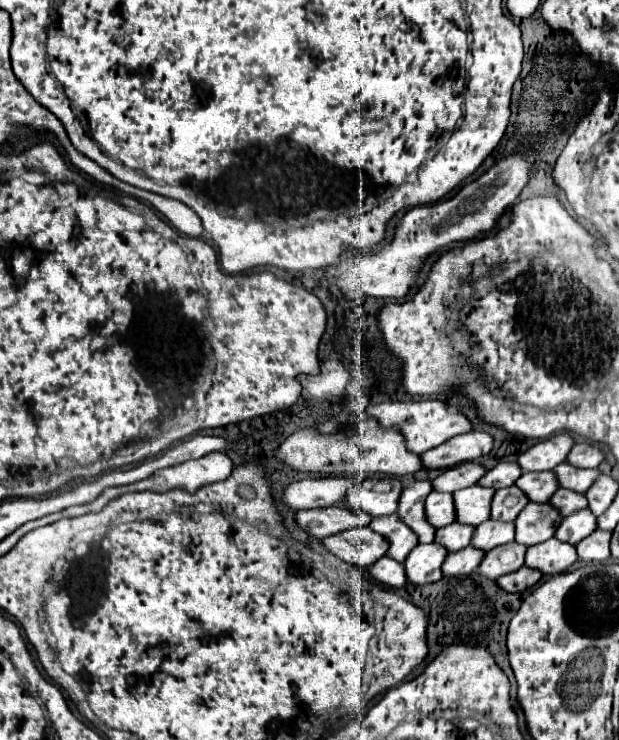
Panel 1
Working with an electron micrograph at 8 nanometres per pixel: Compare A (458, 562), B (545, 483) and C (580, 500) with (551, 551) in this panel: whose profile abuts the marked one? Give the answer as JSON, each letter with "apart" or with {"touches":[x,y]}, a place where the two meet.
{"A":"apart","B":"apart","C":"apart"}

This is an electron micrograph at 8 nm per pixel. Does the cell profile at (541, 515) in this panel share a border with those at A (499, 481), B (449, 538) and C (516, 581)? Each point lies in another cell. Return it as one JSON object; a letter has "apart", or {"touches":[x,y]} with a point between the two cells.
{"A":"apart","B":"apart","C":"apart"}

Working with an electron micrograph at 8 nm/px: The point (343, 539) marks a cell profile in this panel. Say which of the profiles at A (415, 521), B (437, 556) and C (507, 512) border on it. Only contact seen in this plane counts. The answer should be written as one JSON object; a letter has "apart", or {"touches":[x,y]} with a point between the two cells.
{"A":"apart","B":"apart","C":"apart"}

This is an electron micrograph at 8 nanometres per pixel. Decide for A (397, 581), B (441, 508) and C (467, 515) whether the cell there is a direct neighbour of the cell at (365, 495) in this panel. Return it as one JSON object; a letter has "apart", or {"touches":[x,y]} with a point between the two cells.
{"A":"apart","B":"apart","C":"apart"}

